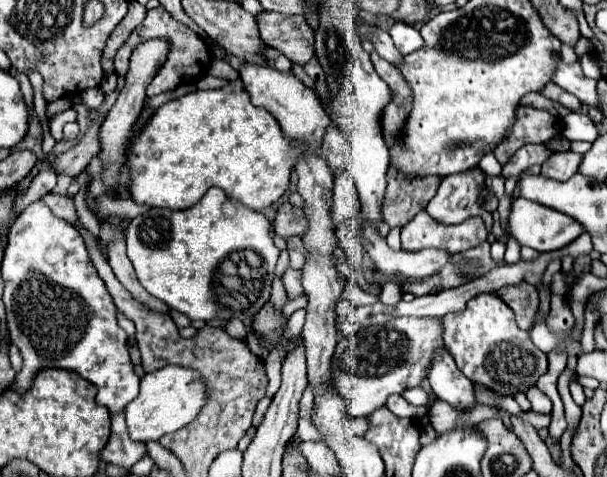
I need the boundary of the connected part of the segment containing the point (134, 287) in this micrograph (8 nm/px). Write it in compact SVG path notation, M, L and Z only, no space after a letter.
M106 221L100 225L100 239L106 245L108 251L108 261L110 267L114 269L114 275L118 277L118 281L126 287L128 293L132 293L132 297L136 301L140 301L142 305L146 305L146 309L152 309L156 313L164 313L168 315L170 309L168 305L164 305L162 301L158 301L156 297L148 295L148 291L136 281L134 275L134 267L126 255L126 237L122 233L122 229L118 225L108 225Z

